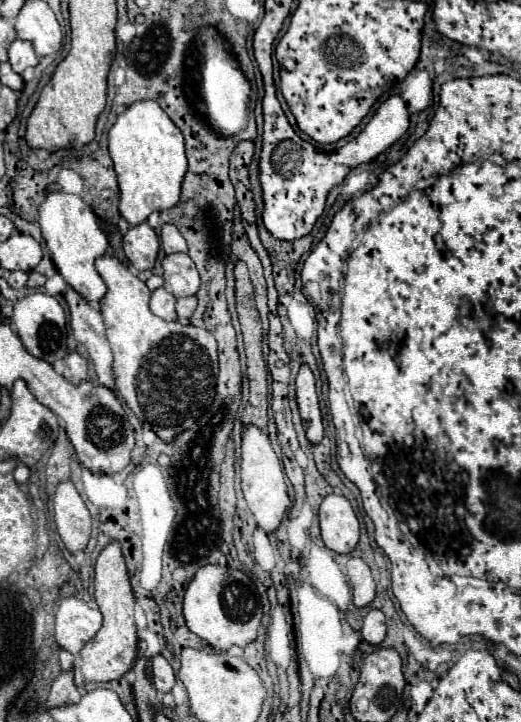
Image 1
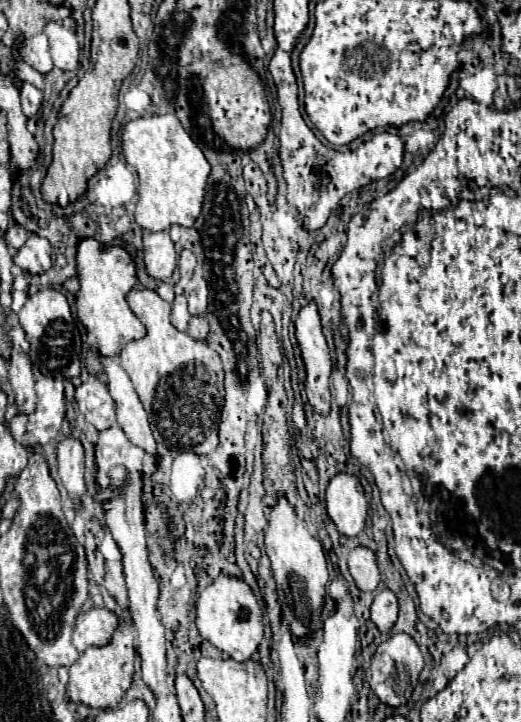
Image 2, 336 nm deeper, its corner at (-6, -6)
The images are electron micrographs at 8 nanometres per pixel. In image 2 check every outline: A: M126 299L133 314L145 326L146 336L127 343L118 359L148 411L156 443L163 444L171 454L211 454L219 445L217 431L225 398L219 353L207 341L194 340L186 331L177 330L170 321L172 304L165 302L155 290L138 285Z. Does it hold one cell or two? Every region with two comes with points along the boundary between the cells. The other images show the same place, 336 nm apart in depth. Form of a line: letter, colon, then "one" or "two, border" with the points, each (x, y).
A: one

